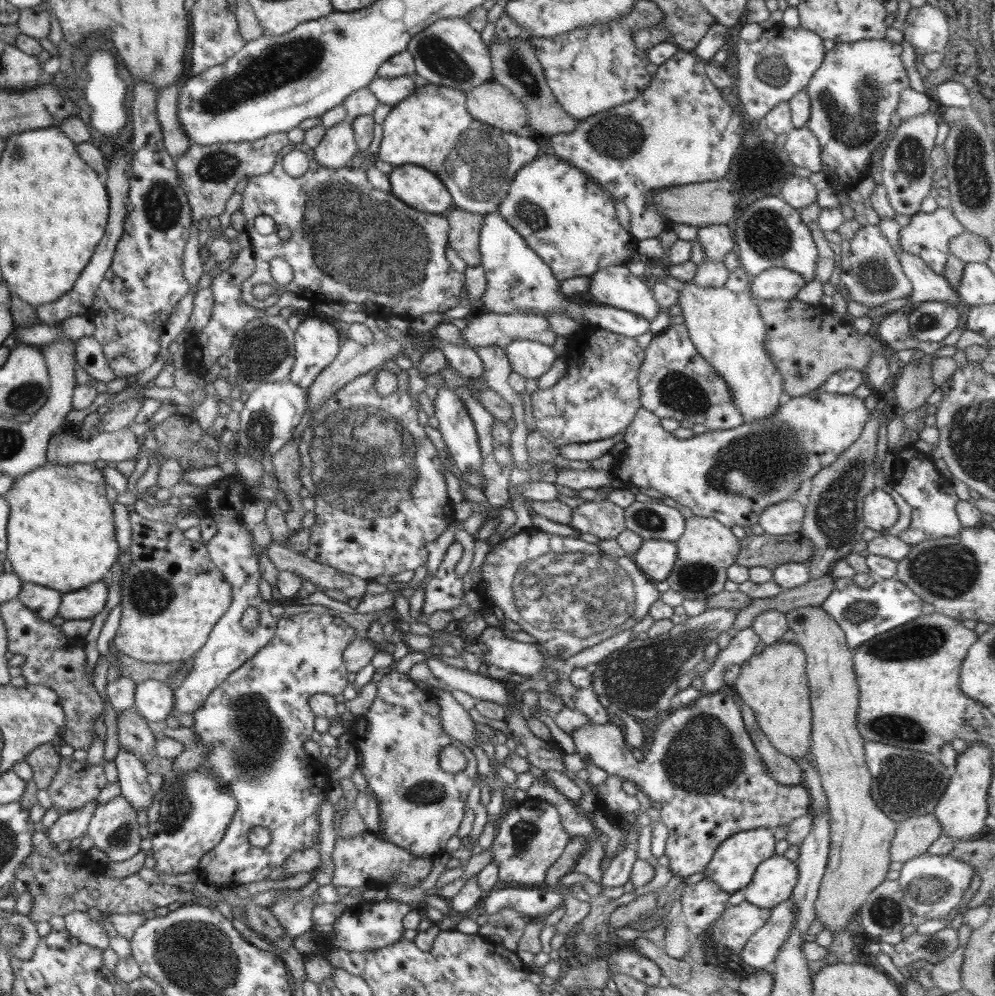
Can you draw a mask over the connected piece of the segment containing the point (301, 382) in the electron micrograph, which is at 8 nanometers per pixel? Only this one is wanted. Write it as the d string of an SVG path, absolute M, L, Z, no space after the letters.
M317 318L303 320L295 330L295 359L288 380L306 390L339 349L340 335L334 325Z

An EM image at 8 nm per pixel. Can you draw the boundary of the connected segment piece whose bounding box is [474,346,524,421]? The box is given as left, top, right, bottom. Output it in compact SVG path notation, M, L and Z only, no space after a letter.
M475 346L474 349L484 365L484 372L481 377L485 379L485 383L511 404L513 418L516 421L524 419L522 397L508 382L509 374L513 370L505 350L498 346Z

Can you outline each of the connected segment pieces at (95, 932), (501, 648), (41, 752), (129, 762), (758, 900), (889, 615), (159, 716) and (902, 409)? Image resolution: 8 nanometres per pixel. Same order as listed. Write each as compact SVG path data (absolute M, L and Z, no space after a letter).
M76 910L63 917L65 918L65 930L80 942L102 950L109 947L106 929L97 920L92 920L87 912Z
M487 630L478 639L488 648L480 660L487 666L494 665L510 673L536 677L549 663L536 643L516 642L505 637L502 630Z
M51 743L37 746L26 755L25 761L31 766L32 779L38 790L48 790L54 775L59 771L61 758L62 756L54 749Z
M120 749L113 760L117 768L121 797L138 811L150 808L154 795L146 777L146 765L126 749Z
M774 854L756 867L753 879L744 887L745 899L771 910L791 898L797 878L797 863Z
M834 578L834 590L821 607L845 632L847 646L852 651L876 635L923 615L923 600L902 582L888 579L876 579L870 590L864 590L856 586L851 578Z
M140 681L135 686L136 712L150 722L166 721L174 708L173 689L166 681Z
M916 348L909 363L902 365L897 377L893 378L900 415L921 407L936 390L931 377L931 361L931 355Z

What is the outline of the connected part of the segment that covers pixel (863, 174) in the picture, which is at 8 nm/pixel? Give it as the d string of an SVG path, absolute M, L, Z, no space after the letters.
M886 38L860 40L856 43L836 43L832 50L825 53L822 65L804 88L811 104L810 118L805 126L818 139L823 163L829 167L830 172L838 176L841 185L846 189L871 175L871 153L885 140L900 95L910 87L907 72L900 59L902 51L900 42L895 43Z

